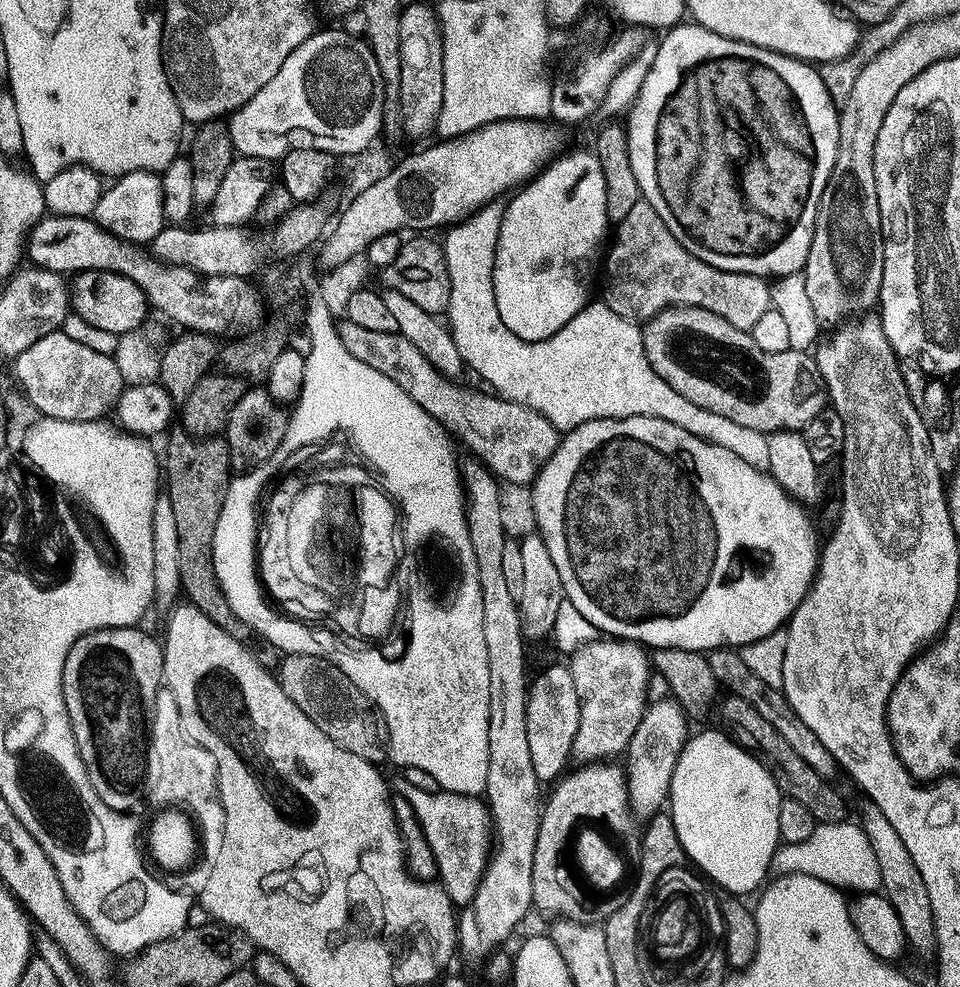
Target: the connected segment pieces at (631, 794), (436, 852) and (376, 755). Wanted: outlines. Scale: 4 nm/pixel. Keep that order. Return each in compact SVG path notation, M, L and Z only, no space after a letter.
M672 698L645 707L644 717L638 722L626 749L628 801L634 806L637 817L651 818L665 807L671 790L671 774L689 735L688 722L689 717Z
M400 780L394 784L394 792L408 803L410 811L420 823L420 832L436 859L440 871L439 883L453 901L468 898L476 889L490 856L490 819L483 799L463 796L457 792L431 790L423 792L416 784Z
M316 656L283 657L278 679L282 690L296 701L298 710L307 716L328 735L342 750L350 750L350 754L358 754L358 758L373 762L383 761L386 756L386 736L382 731L382 720L373 703L364 695L346 674Z

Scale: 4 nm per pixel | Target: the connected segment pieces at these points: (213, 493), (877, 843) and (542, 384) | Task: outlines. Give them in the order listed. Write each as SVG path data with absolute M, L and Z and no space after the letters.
M172 430L167 433L166 438L166 494L170 498L170 506L174 506L174 522L178 526L178 570L183 595L187 603L202 610L202 614L206 614L206 618L226 630L230 638L248 642L248 639L253 639L253 630L250 625L236 617L234 610L230 610L230 602L226 602L226 594L221 590L214 574L212 561L214 526L218 526L218 514L224 505L224 494L228 491L232 472L225 437L218 435L197 438L189 436L183 430Z
M870 802L865 803L860 825L870 842L871 849L874 850L875 861L878 862L883 895L891 902L895 913L898 914L909 949L911 951L913 949L922 961L931 963L935 959L936 952L936 927L932 918L933 907L930 906L926 884L918 871L918 866L910 857L910 852L898 832L894 830L894 826L887 821L881 810Z
M496 204L484 205L481 208L479 208L478 210L476 210L473 214L467 216L467 218L461 220L459 223L454 224L446 232L446 233L448 233L448 232L449 233L447 234L445 240L442 240L442 251L444 254L446 268L448 271L448 282L449 282L448 306L446 309L446 317L448 316L448 320L446 319L446 324L447 324L447 327L450 329L451 338L452 338L454 344L458 348L458 354L461 355L463 363L465 365L467 365L467 367L469 369L470 369L470 367L472 367L473 370L476 371L477 374L480 376L486 375L488 372L488 368L496 368L496 381L494 381L492 384L492 387L490 387L491 391L493 393L495 393L495 395L499 396L502 399L512 400L514 403L524 404L530 410L536 411L543 418L546 418L546 420L548 422L552 423L553 426L559 430L567 430L569 428L576 428L580 424L585 424L586 422L590 422L591 420L621 420L622 418L626 418L627 416L657 416L658 418L662 418L663 420L673 419L673 416L674 416L674 413L672 413L672 398L674 400L673 388L671 387L671 385L668 384L667 381L664 380L662 375L658 374L657 369L655 367L653 367L653 365L652 365L652 368L650 365L648 365L648 360L646 357L644 357L644 348L642 345L640 345L641 337L638 335L638 332L637 332L638 337L636 337L636 332L634 329L632 329L632 328L635 328L633 321L622 319L622 317L620 317L618 314L614 314L614 310L610 310L602 302L596 302L596 304L595 304L595 302L589 302L589 303L585 304L584 309L582 309L581 312L579 312L574 318L570 318L570 322L566 322L566 326L562 326L562 330L558 330L557 332L555 332L555 334L553 334L553 336L551 336L550 338L546 338L545 340L530 340L530 341L519 340L519 338L516 337L514 334L510 334L510 330L506 330L506 326L502 326L502 320L500 318L498 318L498 306L494 302L494 290L492 289L493 254L496 250L497 232L500 229L500 219L502 216L503 216L503 211L501 210L501 207L499 205L497 205L497 207L496 207Z

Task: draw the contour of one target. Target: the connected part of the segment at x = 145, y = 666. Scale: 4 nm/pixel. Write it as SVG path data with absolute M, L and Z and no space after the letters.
M133 626L131 628L103 628L102 630L94 630L93 632L87 632L85 636L80 636L78 642L74 642L74 646L70 646L70 654L66 654L66 666L64 667L64 673L62 674L62 686L64 687L64 701L66 702L66 710L68 711L68 717L70 718L70 726L72 727L72 733L74 734L74 742L78 746L78 754L82 758L82 762L86 766L86 774L90 778L90 786L94 786L94 790L98 794L98 798L102 798L102 802L106 802L106 806L110 806L115 810L115 812L127 812L131 813L133 811L135 804L141 802L142 800L142 789L146 784L146 770L144 772L144 767L149 767L150 764L150 737L149 737L149 723L150 717L155 706L155 696L156 692L162 687L162 677L164 675L164 649L162 647L161 641L156 640L148 632L143 632L143 627Z

